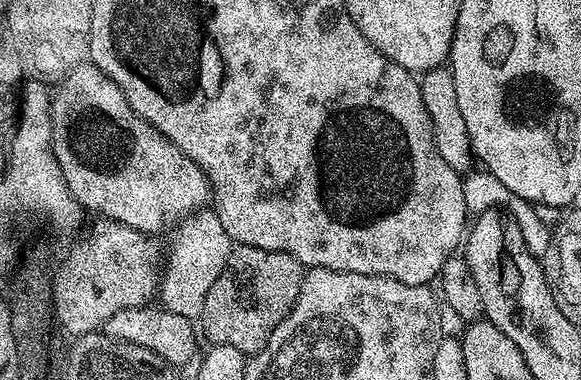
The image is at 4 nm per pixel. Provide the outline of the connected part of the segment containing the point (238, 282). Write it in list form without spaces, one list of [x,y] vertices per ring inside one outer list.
[[[237,245],[230,252],[229,263],[219,275],[219,279],[211,283],[207,299],[203,299],[199,328],[205,333],[206,342],[235,347],[235,351],[246,355],[265,349],[275,327],[283,323],[295,299],[299,299],[306,272],[306,266],[286,253]]]

